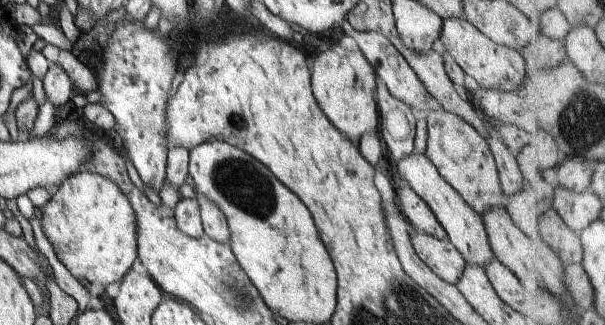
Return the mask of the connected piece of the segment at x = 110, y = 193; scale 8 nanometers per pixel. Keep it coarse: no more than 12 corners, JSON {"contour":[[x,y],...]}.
{"contour":[[67,177],[42,229],[78,281],[119,282],[137,256],[128,198]]}

